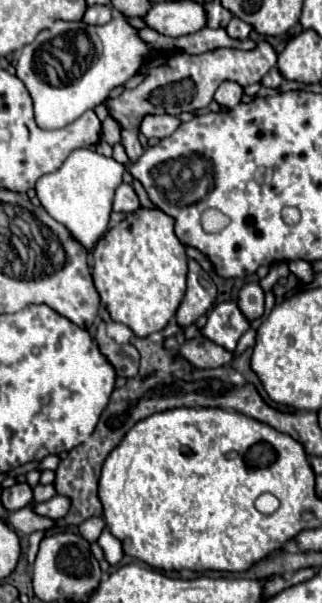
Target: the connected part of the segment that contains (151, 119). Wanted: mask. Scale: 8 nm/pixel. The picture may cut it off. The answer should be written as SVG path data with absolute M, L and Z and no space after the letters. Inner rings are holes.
M145 115L145 119L141 121L141 133L145 137L169 137L177 127L179 127L179 119L173 115Z

